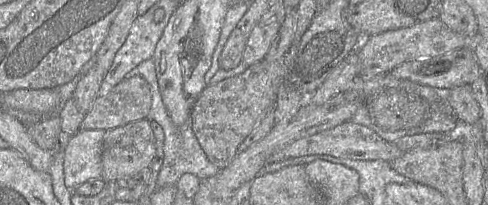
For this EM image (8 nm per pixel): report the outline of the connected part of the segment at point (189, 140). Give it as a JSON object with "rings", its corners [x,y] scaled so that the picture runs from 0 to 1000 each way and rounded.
{"rings":[[[305,288],[291,302],[264,356],[260,356],[256,385],[266,385],[277,371],[289,371],[303,400],[307,420],[311,512],[301,580],[305,590],[322,590],[334,624],[338,654],[336,780],[324,859],[322,917],[350,902],[361,907],[361,888],[377,844],[391,844],[404,859],[410,878],[441,859],[449,839],[449,820],[445,820],[426,780],[400,654],[395,649],[389,590],[373,620],[365,620],[355,600],[332,488],[316,298]]]}

